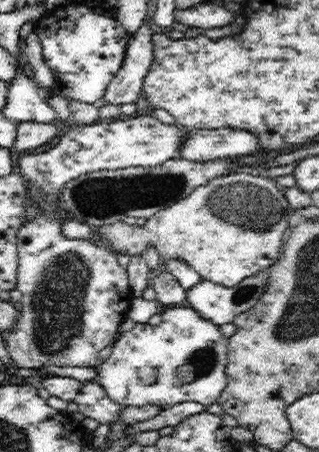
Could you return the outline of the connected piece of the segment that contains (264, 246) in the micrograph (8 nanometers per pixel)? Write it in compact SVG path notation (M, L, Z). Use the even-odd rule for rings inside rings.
M250 173L226 174L196 187L189 197L154 213L144 227L116 221L98 229L100 241L126 255L140 255L148 243L156 245L164 259L184 261L203 280L235 286L246 277L275 265L282 237L290 221L290 201L270 177Z

